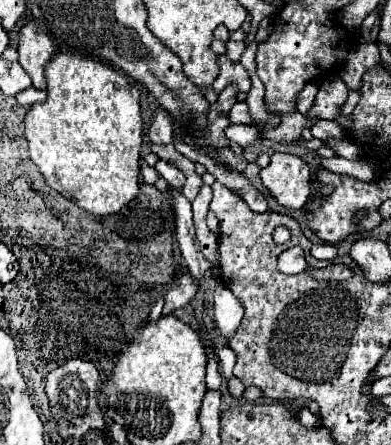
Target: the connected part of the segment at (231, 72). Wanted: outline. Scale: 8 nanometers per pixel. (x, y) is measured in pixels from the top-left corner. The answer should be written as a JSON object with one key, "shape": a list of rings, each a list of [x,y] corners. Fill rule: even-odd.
{"shape":[[[219,55],[217,57],[217,65],[219,65],[219,75],[213,81],[215,93],[221,93],[227,85],[235,85],[243,93],[249,91],[251,79],[249,79],[247,71],[241,67],[241,63],[231,63],[225,55]],[[241,71],[243,71],[243,81],[241,81]]]}

